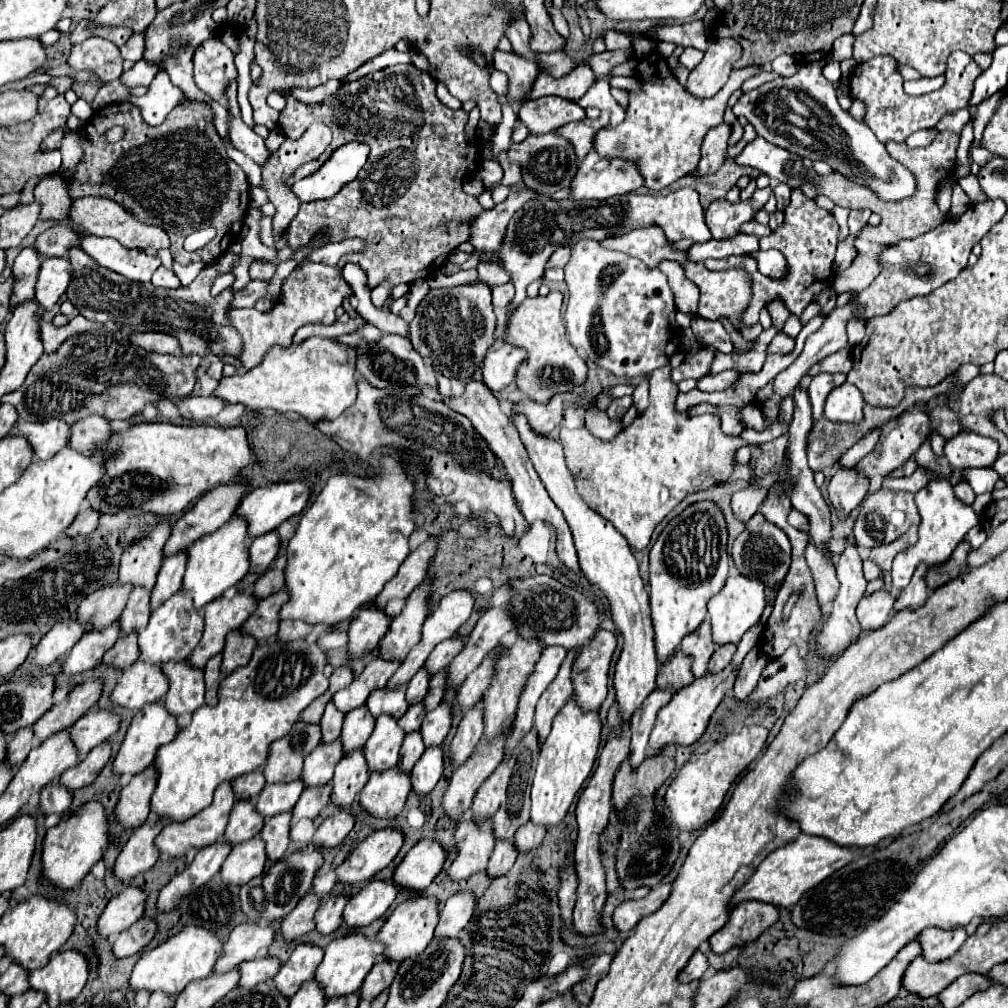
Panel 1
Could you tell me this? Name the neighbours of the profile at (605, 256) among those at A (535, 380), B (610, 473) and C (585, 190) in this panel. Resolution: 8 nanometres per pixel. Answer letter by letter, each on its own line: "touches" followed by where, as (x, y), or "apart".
A: touches (569, 342)
B: touches (657, 369)
C: apart

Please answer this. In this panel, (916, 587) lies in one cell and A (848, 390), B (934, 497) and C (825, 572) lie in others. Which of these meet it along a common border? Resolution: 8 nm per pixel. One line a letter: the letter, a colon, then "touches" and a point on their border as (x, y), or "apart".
A: apart
B: touches (912, 575)
C: apart

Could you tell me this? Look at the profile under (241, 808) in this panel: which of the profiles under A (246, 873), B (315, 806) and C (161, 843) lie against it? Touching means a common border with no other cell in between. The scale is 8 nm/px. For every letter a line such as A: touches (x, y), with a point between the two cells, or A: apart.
A: touches (245, 841)
B: apart
C: touches (228, 819)

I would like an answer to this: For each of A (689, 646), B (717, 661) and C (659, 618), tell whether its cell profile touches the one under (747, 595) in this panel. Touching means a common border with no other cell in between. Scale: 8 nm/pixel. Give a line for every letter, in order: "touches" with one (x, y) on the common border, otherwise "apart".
A: touches (711, 631)
B: touches (727, 644)
C: touches (714, 595)

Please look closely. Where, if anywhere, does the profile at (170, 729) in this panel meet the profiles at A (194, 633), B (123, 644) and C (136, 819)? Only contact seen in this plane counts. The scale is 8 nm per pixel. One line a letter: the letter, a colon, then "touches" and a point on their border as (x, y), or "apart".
A: apart
B: apart
C: touches (139, 773)

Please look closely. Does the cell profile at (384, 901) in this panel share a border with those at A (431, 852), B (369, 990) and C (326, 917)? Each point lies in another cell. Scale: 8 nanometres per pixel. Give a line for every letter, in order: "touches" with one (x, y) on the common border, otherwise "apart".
A: touches (394, 884)
B: apart
C: touches (343, 909)

